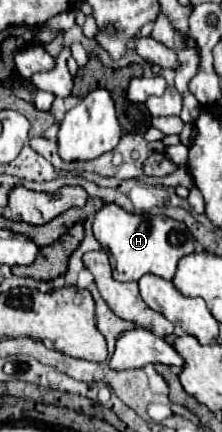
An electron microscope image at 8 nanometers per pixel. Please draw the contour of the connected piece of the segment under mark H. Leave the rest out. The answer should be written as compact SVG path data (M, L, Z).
M114 203L104 205L94 215L94 237L100 241L102 249L110 253L116 281L138 281L146 273L170 281L178 261L196 251L192 233L184 223L166 215L132 215Z

